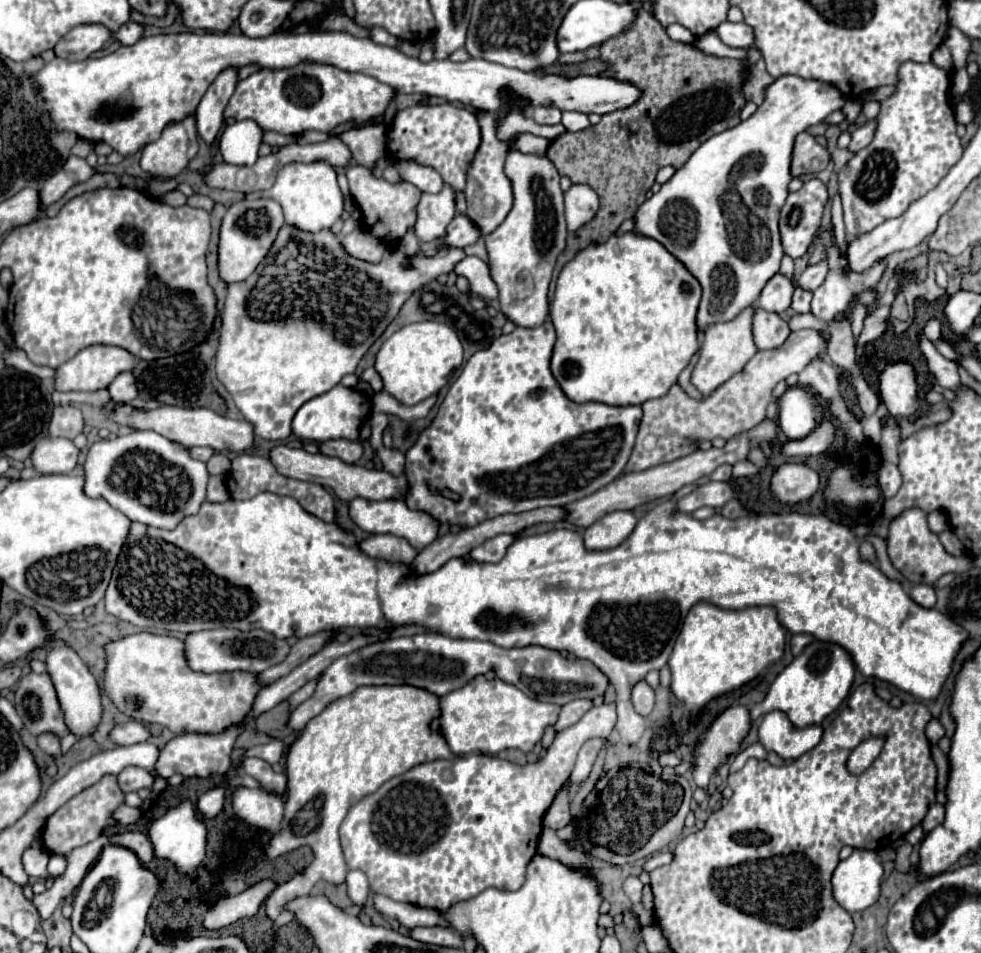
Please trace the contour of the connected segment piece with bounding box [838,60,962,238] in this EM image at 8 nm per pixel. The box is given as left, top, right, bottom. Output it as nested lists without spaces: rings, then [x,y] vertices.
[[[908,60],[898,68],[896,92],[880,102],[880,112],[876,116],[876,132],[872,142],[866,148],[858,150],[838,174],[848,238],[866,234],[876,226],[880,226],[882,222],[904,214],[914,200],[922,198],[926,192],[936,188],[936,184],[960,160],[962,144],[956,134],[956,118],[952,108],[954,104],[950,100],[950,86],[952,86],[952,72],[936,66],[932,60],[926,64]]]

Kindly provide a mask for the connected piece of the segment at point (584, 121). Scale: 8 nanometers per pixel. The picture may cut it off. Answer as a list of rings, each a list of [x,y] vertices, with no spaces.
[[[562,112],[562,124],[566,126],[566,130],[570,132],[576,132],[580,128],[588,128],[590,120],[586,114],[582,112]]]

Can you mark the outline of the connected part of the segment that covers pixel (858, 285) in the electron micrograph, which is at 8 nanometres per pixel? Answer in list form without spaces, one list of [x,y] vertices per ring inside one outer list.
[[[834,226],[822,230],[822,232],[820,232],[820,240],[822,240],[824,248],[826,248],[826,256],[824,256],[824,258],[826,258],[826,262],[828,262],[828,276],[826,276],[826,280],[822,282],[822,286],[816,288],[816,292],[814,292],[814,298],[812,298],[812,314],[818,316],[818,318],[824,318],[824,320],[828,320],[828,322],[832,322],[834,316],[836,316],[836,312],[844,312],[844,310],[848,308],[850,300],[852,300],[858,292],[862,292],[862,290],[866,290],[866,288],[872,288],[872,286],[876,286],[876,284],[882,280],[882,274],[884,274],[884,270],[886,270],[886,260],[884,260],[884,258],[882,258],[882,260],[876,260],[870,268],[866,268],[866,270],[862,270],[862,272],[854,272],[854,270],[850,270],[850,266],[848,266],[848,256],[846,256],[846,252],[840,252],[840,248],[838,248],[838,244],[836,244]]]

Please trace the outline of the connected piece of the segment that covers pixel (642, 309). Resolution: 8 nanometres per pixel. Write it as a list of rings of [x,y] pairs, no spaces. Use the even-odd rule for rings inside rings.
[[[626,232],[626,234],[612,234],[606,242],[602,244],[590,244],[588,248],[580,250],[570,262],[564,264],[560,270],[560,276],[556,280],[556,290],[554,290],[554,300],[550,304],[550,320],[556,328],[558,340],[554,346],[554,356],[552,356],[552,374],[558,380],[560,388],[564,394],[582,404],[582,402],[602,402],[610,406],[628,406],[628,404],[644,404],[646,400],[662,398],[668,394],[668,390],[676,384],[680,372],[690,364],[692,356],[698,352],[698,326],[696,326],[696,312],[700,304],[702,288],[700,282],[688,272],[688,268],[672,256],[658,240],[636,234],[636,232]]]

